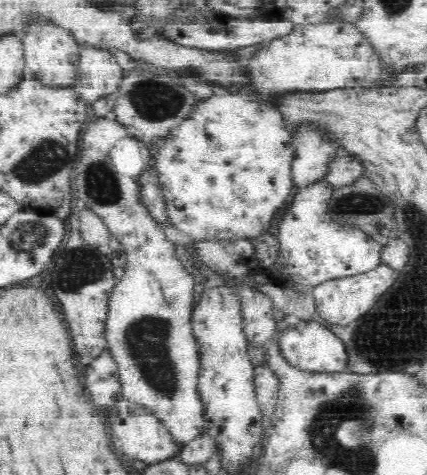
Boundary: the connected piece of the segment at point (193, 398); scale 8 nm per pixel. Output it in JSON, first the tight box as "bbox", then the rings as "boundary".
{"bbox":[72,115,210,445],"boundary":[[[111,115],[90,117],[80,136],[80,160],[77,173],[72,180],[74,203],[80,209],[89,209],[100,215],[109,231],[126,250],[124,274],[110,291],[106,340],[111,355],[117,361],[123,395],[132,403],[148,410],[153,417],[161,420],[163,426],[178,445],[208,440],[206,431],[210,423],[206,419],[206,405],[202,402],[199,381],[203,375],[203,351],[201,342],[194,334],[192,314],[194,312],[196,279],[176,252],[175,238],[156,219],[141,201],[138,179],[119,173],[107,173],[105,159],[119,139],[129,137],[128,129]]]}

